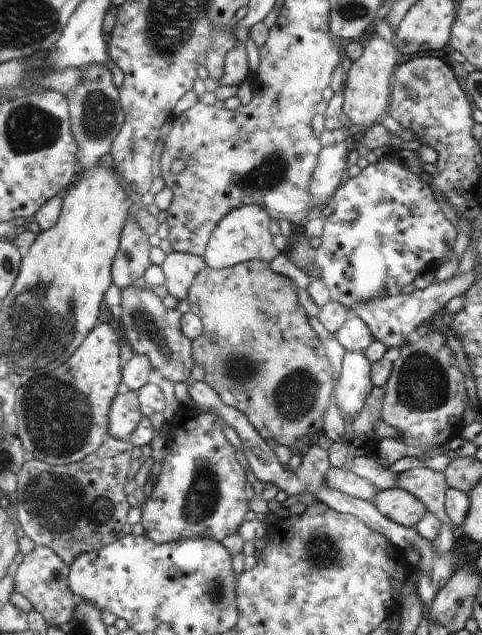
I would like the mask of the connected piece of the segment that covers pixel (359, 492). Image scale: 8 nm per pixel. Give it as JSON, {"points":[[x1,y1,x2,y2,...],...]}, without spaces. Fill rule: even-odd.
{"points":[[328,468,326,474,326,488,330,490,336,490,336,492,342,492,346,496,352,496,352,498,358,498,358,500,364,500,364,502,372,502,374,496,380,492,376,490,370,482,358,478,356,474,348,472,348,468]]}

